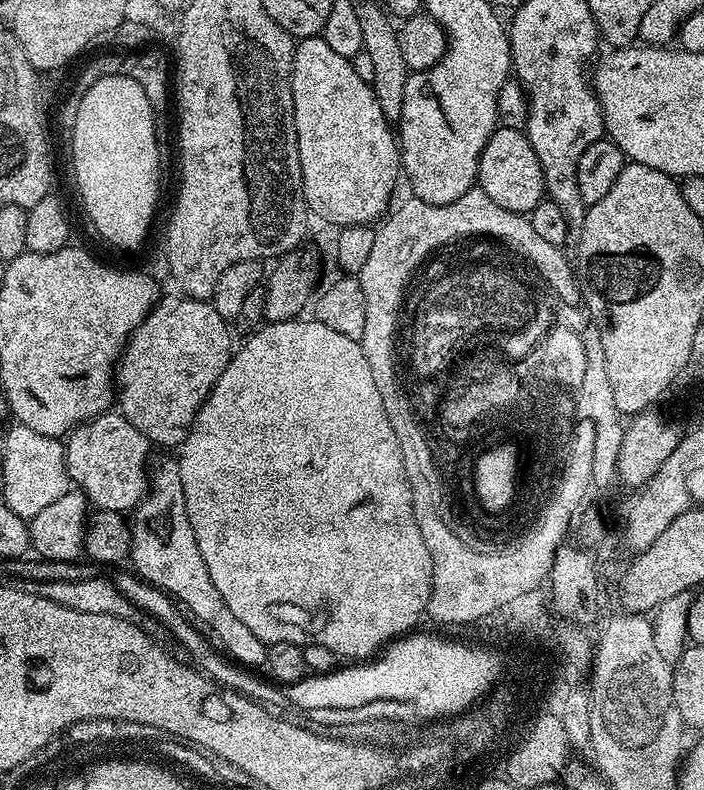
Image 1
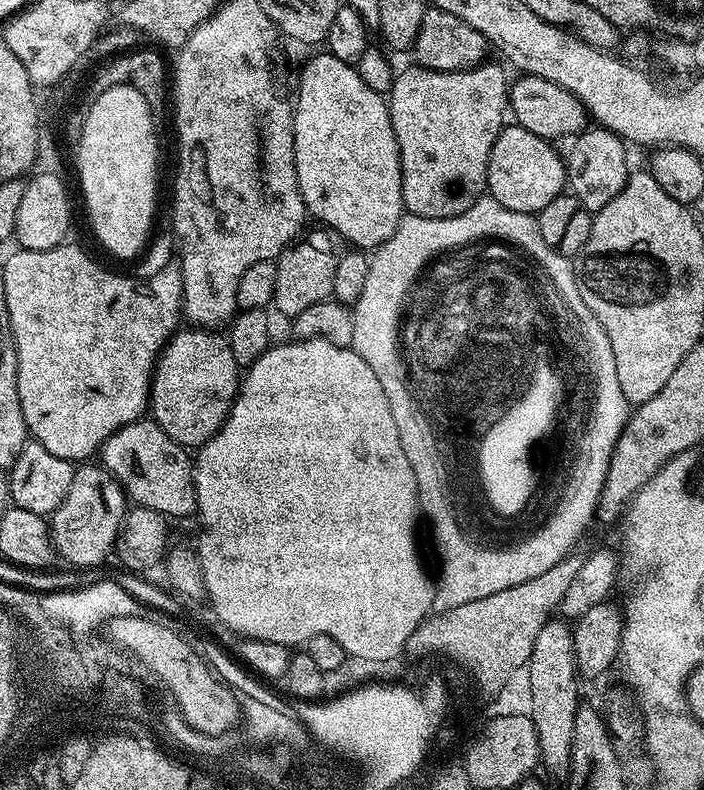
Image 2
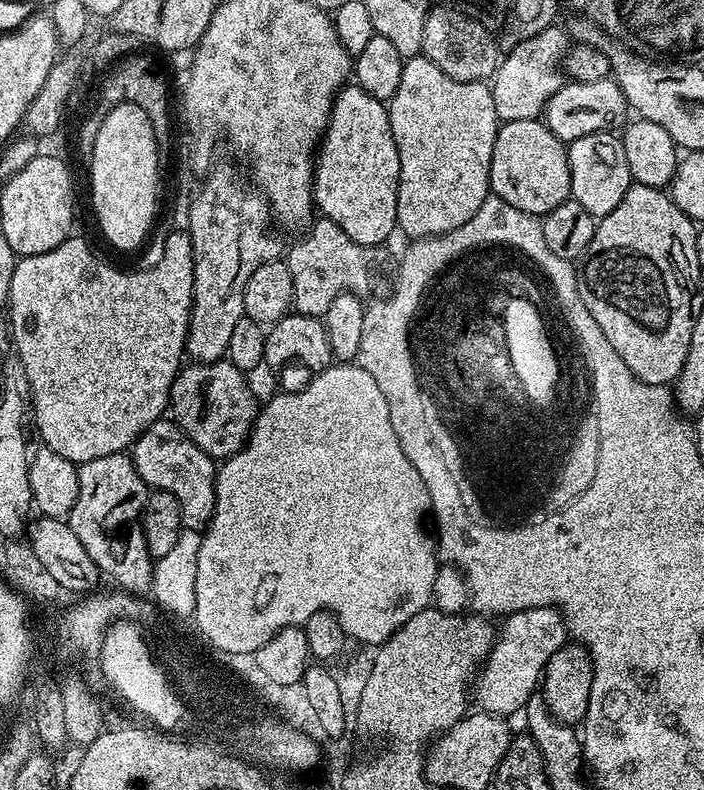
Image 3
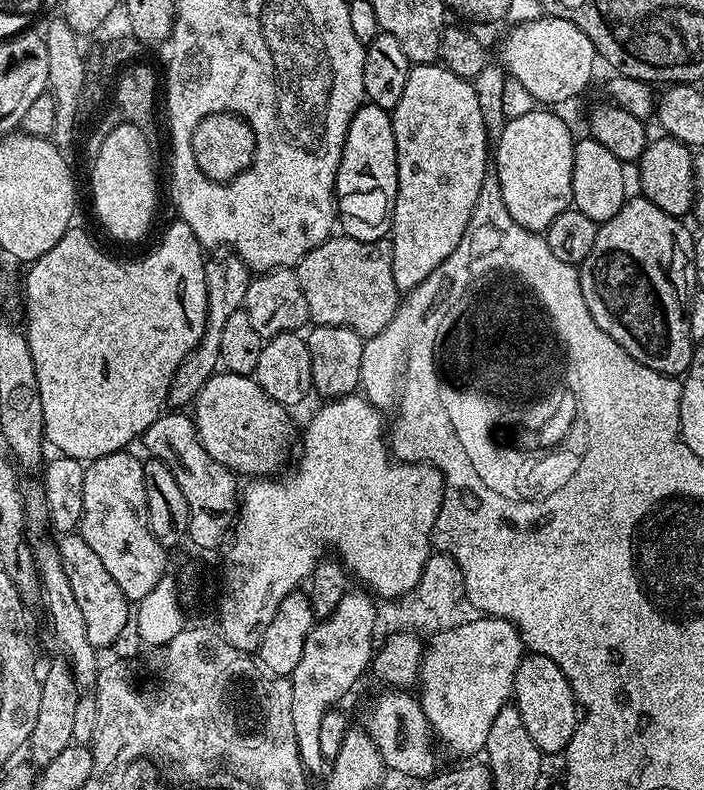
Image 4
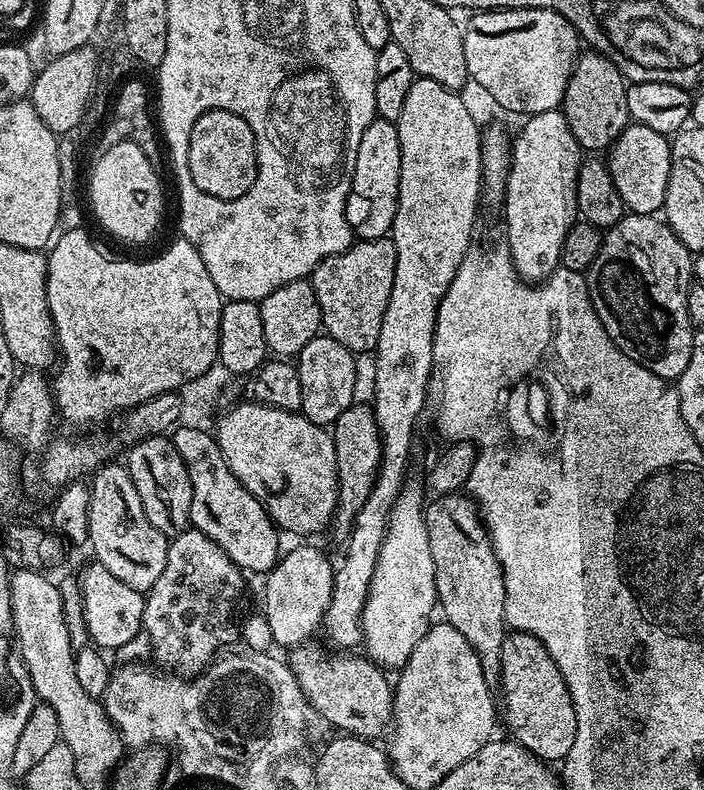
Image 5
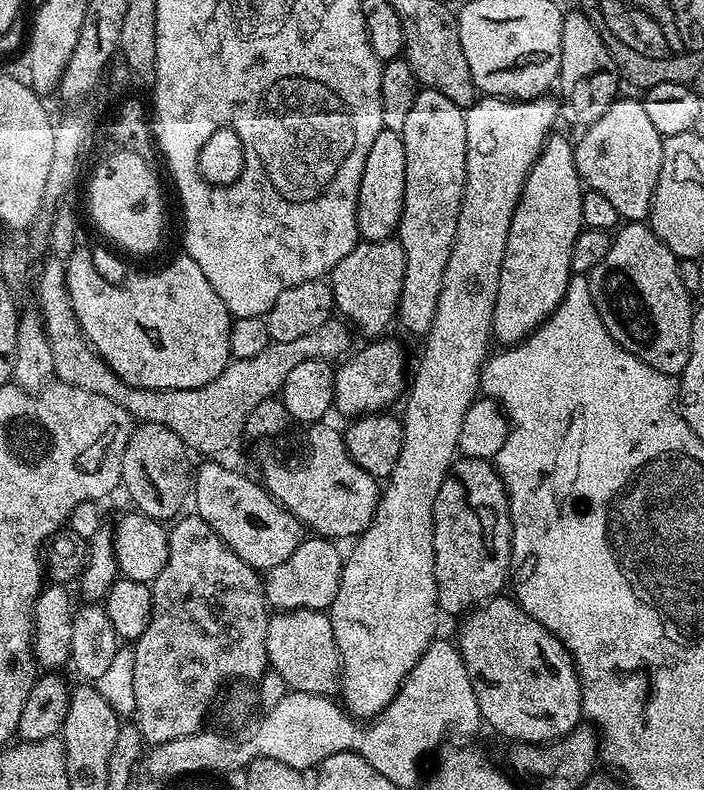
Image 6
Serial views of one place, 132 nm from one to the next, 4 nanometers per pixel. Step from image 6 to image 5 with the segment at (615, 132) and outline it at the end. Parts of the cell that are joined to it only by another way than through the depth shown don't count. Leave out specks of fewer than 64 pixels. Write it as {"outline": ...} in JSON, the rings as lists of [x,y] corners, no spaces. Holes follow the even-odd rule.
{"outline":[[[629,123],[612,143],[612,147],[607,149],[606,163],[614,186],[629,213],[650,216],[663,209],[672,165],[672,145],[669,137],[658,130],[650,130],[650,126]]]}

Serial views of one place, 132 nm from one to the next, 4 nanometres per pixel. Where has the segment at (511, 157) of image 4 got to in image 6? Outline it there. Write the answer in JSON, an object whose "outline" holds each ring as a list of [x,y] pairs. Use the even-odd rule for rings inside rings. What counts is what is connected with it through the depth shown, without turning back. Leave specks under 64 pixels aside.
{"outline":[[[549,135],[544,148],[534,162],[524,183],[514,218],[510,222],[510,234],[506,238],[506,254],[502,258],[502,274],[498,282],[498,298],[492,315],[492,335],[504,346],[525,340],[535,328],[547,320],[551,312],[562,302],[568,289],[568,281],[574,273],[570,266],[570,254],[574,242],[582,231],[582,198],[585,189],[576,169],[576,149],[573,141],[564,136]]]}

